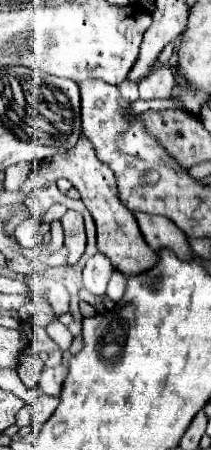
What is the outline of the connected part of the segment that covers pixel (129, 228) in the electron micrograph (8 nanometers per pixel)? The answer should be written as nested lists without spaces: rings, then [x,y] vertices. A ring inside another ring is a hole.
[[[84,135],[78,139],[76,147],[70,149],[68,153],[54,155],[50,159],[36,163],[36,167],[30,175],[30,181],[50,183],[50,181],[58,181],[60,177],[68,179],[80,191],[86,209],[92,213],[92,217],[96,221],[98,251],[102,251],[114,263],[116,271],[120,271],[124,275],[136,275],[136,273],[144,273],[144,269],[150,269],[152,265],[156,265],[158,253],[148,247],[148,243],[144,241],[144,237],[138,229],[134,215],[118,199],[118,187],[116,187],[112,169],[108,169],[108,165],[98,161],[98,157],[92,149],[92,143]]]

